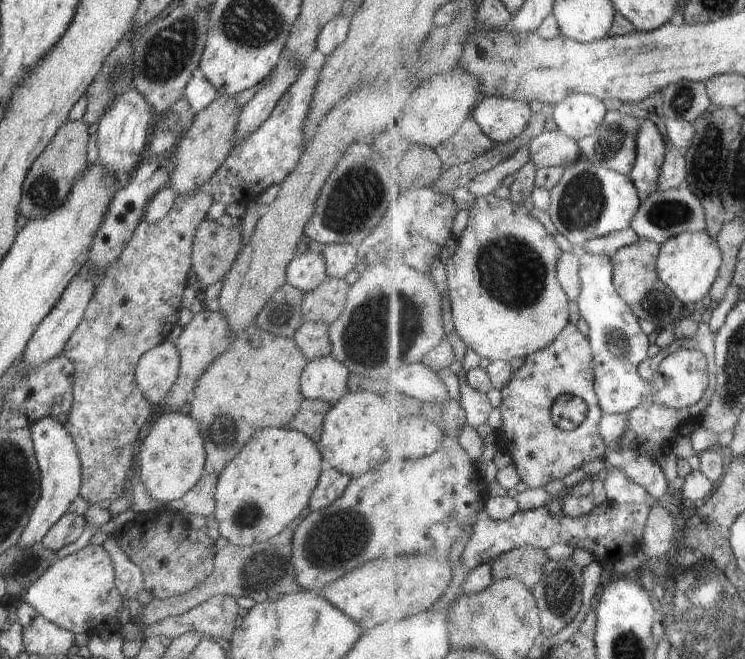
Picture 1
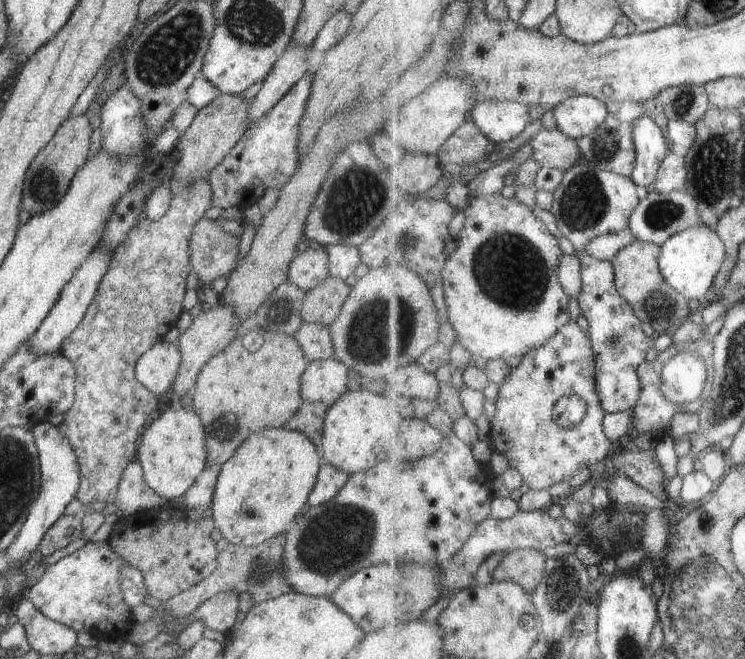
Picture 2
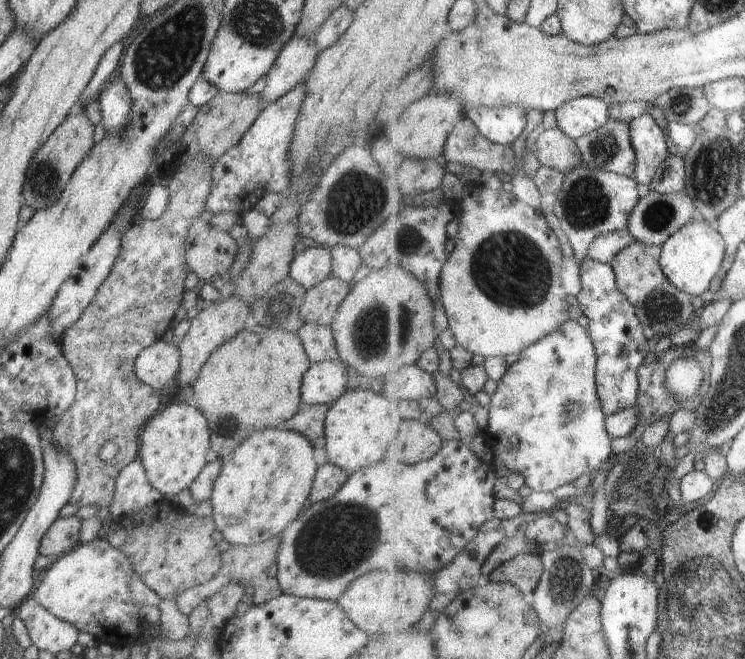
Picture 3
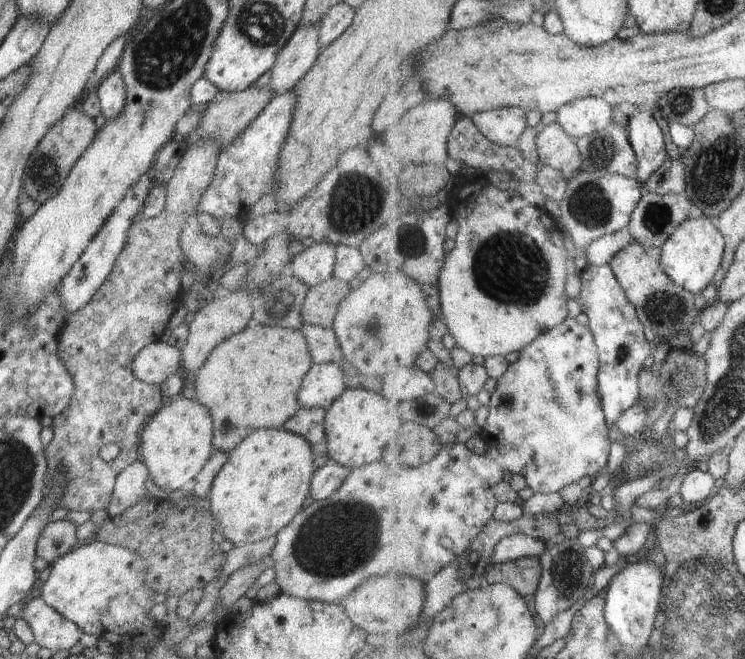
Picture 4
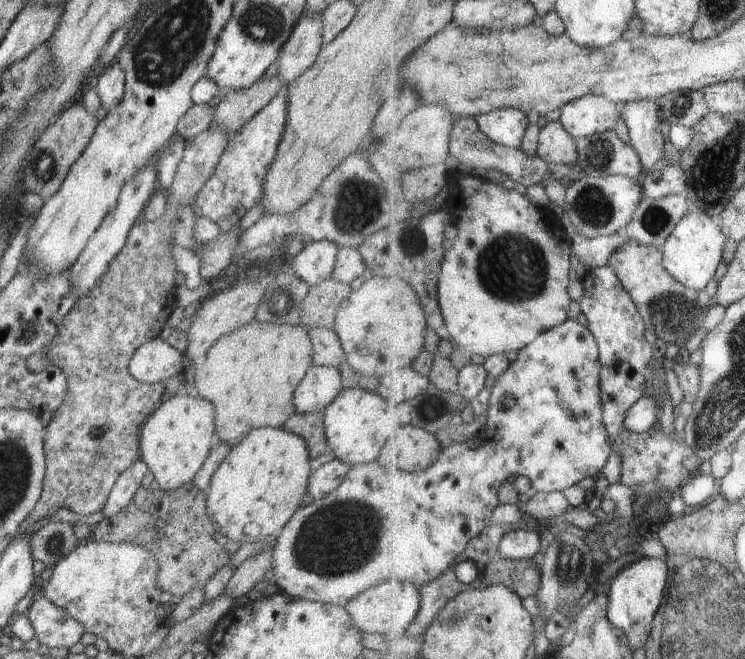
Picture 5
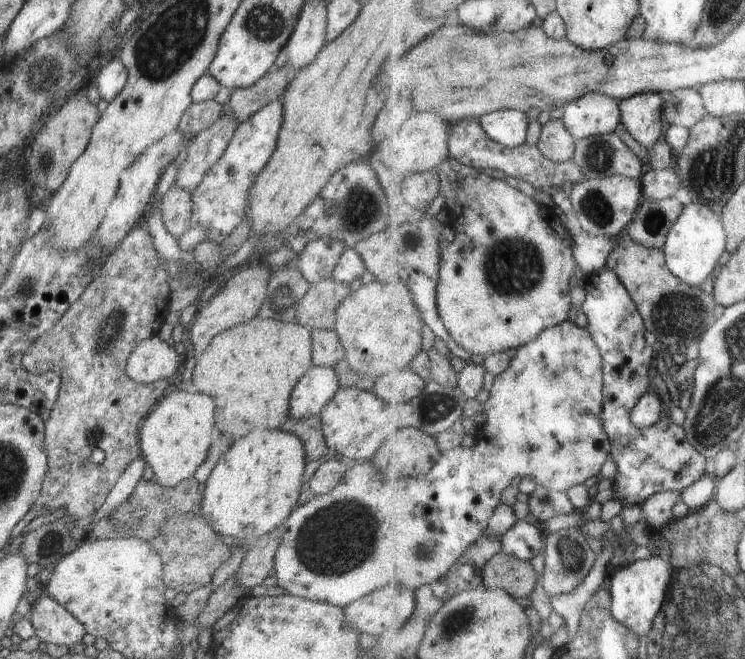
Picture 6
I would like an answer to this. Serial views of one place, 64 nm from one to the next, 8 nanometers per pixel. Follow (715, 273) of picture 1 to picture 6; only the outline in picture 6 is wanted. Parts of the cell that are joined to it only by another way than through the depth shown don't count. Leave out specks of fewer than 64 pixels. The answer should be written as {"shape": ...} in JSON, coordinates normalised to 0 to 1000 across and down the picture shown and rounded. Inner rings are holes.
{"shape":[[[929,307],[902,352],[891,375],[899,410],[926,434],[945,434],[948,425],[966,410],[966,395],[977,378],[979,357],[969,325],[953,313]]]}

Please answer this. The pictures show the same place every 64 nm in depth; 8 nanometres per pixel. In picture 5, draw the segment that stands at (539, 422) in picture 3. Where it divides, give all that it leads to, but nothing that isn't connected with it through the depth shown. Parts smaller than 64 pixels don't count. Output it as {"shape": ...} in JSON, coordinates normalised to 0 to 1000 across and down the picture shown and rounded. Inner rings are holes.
{"shape":[[[764,484],[757,492],[728,505],[721,517],[699,531],[697,542],[686,551],[685,558],[664,577],[659,604],[655,610],[654,643],[642,656],[642,663],[646,668],[643,680],[632,681],[624,671],[607,674],[593,684],[591,698],[569,716],[515,713],[506,698],[470,709],[462,731],[448,747],[439,750],[435,756],[421,757],[412,768],[400,769],[392,786],[373,807],[370,825],[365,833],[364,879],[369,882],[379,900],[384,900],[392,907],[463,921],[486,895],[491,898],[497,889],[502,889],[507,883],[515,883],[515,880],[549,883],[565,894],[570,886],[591,877],[593,871],[599,871],[607,859],[613,856],[613,850],[627,836],[630,825],[662,794],[663,778],[671,768],[668,744],[671,744],[674,734],[683,731],[686,722],[709,724],[715,730],[722,745],[733,748],[757,747],[757,744],[777,734],[789,722],[799,722],[800,725],[809,722],[808,713],[813,710],[813,704],[821,692],[824,671],[819,666],[819,656],[816,656],[812,642],[813,624],[808,601],[808,568],[807,530],[792,496],[781,495],[773,484]]]}

